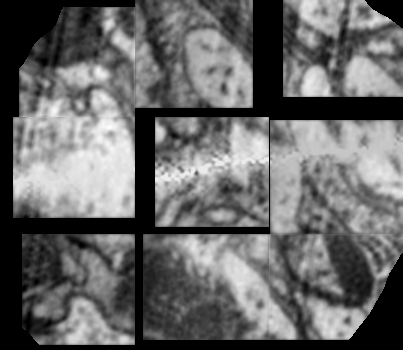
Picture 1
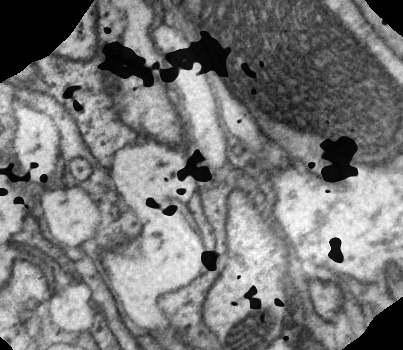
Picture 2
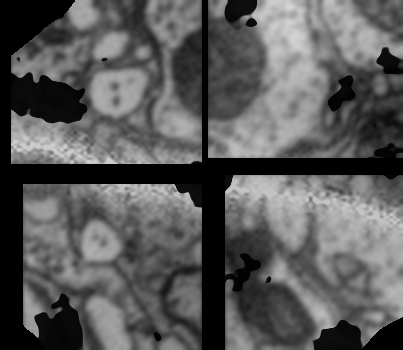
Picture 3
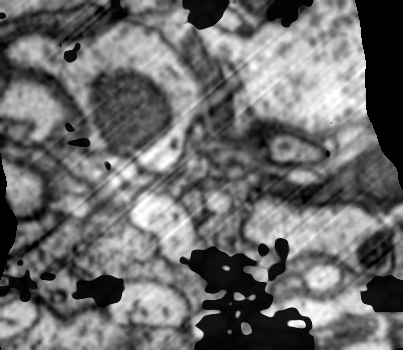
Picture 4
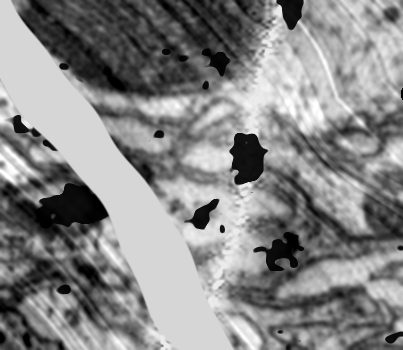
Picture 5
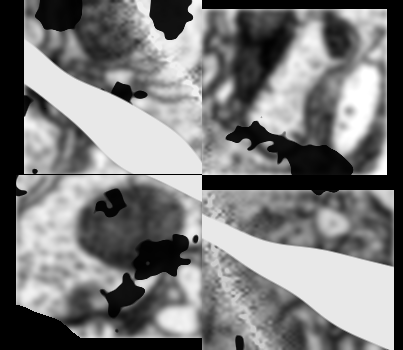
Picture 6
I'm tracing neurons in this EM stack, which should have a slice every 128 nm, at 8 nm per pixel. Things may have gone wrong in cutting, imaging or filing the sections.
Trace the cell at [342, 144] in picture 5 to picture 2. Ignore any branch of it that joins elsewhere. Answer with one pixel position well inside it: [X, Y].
[324, 296]

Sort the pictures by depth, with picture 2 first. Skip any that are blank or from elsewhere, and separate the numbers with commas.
2, 5, 1, 4, 6, 3

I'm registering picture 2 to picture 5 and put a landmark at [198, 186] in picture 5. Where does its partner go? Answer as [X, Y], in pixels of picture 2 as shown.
[175, 164]

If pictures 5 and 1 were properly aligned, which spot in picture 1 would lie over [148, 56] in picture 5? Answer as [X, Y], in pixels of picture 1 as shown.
[206, 299]

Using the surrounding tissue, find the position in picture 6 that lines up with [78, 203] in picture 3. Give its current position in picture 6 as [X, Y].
[288, 308]

